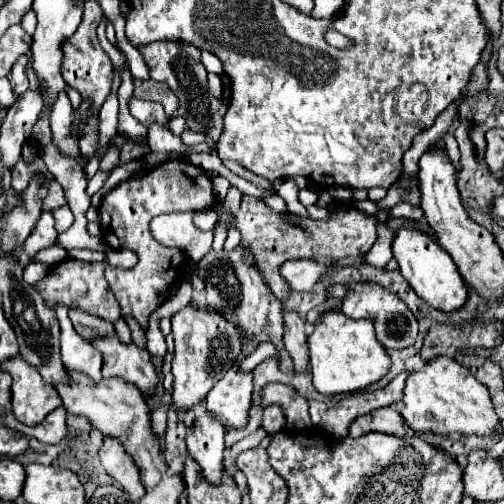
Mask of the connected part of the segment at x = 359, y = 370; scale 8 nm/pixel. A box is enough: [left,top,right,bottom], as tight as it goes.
[308,310,390,394]

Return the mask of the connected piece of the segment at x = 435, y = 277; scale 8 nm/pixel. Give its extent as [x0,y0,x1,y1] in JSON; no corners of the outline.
[392,226,468,312]

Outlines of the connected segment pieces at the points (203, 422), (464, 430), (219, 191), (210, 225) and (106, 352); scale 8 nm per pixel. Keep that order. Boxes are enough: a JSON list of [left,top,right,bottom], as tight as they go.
[[186,412,224,484],[402,356,500,436],[212,176,230,199],[193,209,218,231],[90,334,158,398]]

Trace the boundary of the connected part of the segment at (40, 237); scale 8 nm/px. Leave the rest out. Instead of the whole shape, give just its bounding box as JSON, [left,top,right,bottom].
[20,214,58,266]

